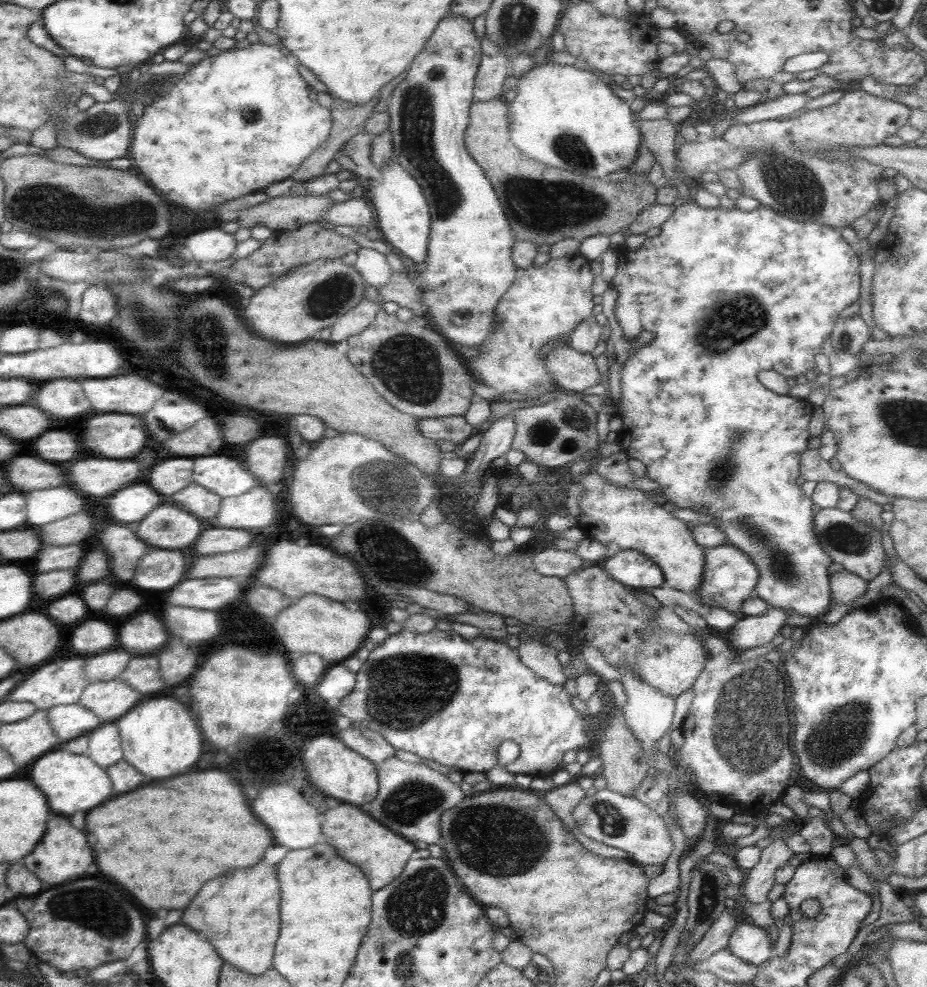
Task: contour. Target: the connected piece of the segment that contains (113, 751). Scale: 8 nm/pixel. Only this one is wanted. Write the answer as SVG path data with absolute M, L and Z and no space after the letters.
M115 722L100 724L87 736L87 749L83 754L97 766L106 769L122 758L120 738Z

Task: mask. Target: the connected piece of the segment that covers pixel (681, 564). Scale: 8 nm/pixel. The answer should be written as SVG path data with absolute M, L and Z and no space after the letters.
M593 470L576 483L581 486L581 495L577 500L575 527L581 530L584 538L605 544L608 557L622 550L641 552L659 566L664 586L685 594L695 594L703 577L704 548L692 540L686 522L673 517L661 504L653 503L643 491L633 486L610 483Z

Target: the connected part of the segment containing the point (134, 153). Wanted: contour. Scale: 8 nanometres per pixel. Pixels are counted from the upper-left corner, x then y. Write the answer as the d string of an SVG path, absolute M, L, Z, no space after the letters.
M257 43L249 46L237 46L234 49L227 50L223 54L211 56L191 64L187 69L187 75L183 75L177 83L165 91L165 94L157 97L150 105L143 109L143 113L134 122L131 133L128 158L132 160L132 171L140 176L147 185L153 190L159 192L159 196L165 196L169 202L187 208L189 212L203 212L203 210L214 210L218 204L223 204L227 200L233 200L243 195L263 191L270 184L281 182L291 176L293 171L313 152L321 146L323 140L327 138L331 128L331 115L329 109L317 105L309 99L307 95L309 86L300 76L296 64L292 59L286 60L280 50L273 46Z

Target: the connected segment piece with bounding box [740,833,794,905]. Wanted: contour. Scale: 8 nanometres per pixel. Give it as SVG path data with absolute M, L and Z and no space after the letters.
M788 833L781 838L775 838L760 852L757 864L744 872L741 884L743 899L749 904L760 904L767 899L767 894L774 884L774 872L778 866L789 862L794 853L785 846Z

